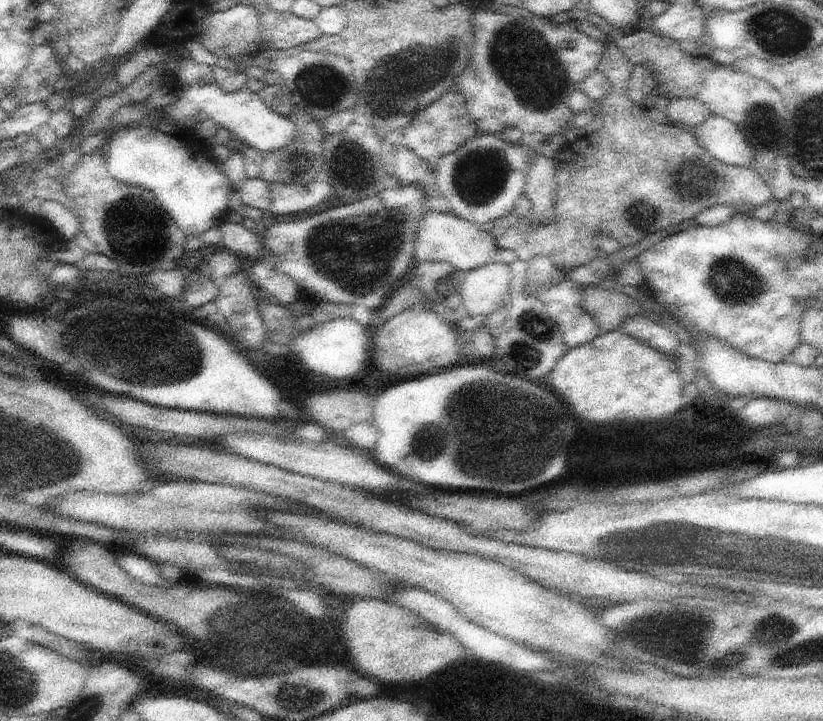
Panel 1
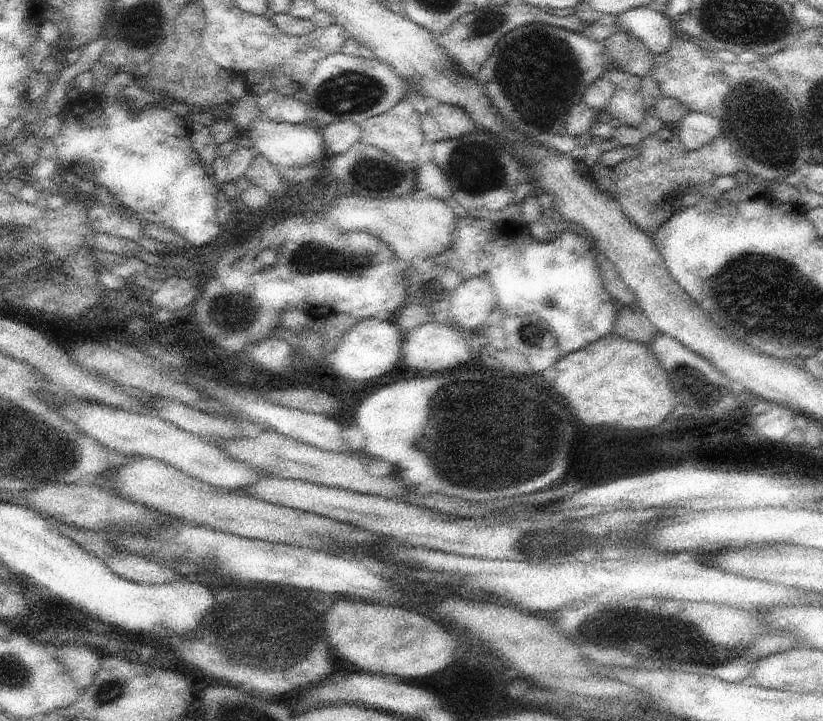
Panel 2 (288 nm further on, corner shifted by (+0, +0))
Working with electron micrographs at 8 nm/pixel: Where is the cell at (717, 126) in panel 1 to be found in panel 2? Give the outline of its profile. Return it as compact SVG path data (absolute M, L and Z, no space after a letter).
M687 114L675 128L675 136L687 150L699 150L721 136L721 122L711 114Z

